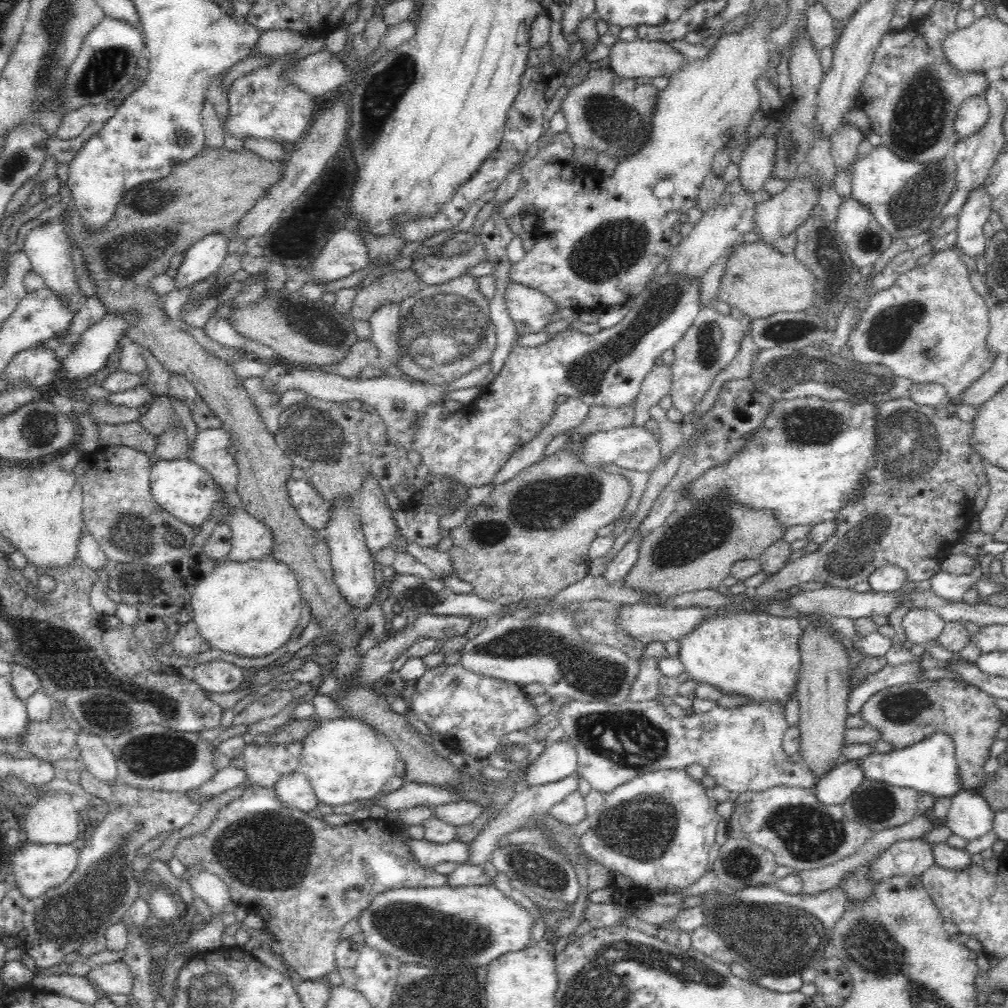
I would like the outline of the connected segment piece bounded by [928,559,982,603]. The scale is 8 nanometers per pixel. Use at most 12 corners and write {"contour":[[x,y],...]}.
{"contour":[[981,559],[971,574],[940,570],[928,578],[930,590],[948,602],[962,602],[982,575]]}

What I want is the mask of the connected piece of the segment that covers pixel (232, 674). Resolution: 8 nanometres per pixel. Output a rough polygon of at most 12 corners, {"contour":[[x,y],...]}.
{"contour":[[224,660],[194,665],[195,681],[210,692],[230,692],[242,667]]}

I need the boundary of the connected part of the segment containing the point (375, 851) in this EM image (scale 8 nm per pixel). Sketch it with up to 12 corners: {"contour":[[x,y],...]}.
{"contour":[[252,783],[179,840],[296,979],[382,892],[441,887],[388,818],[326,825]]}

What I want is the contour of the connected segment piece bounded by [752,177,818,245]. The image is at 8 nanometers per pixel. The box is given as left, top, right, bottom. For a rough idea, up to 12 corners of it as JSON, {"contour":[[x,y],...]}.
{"contour":[[792,179],[756,204],[752,232],[772,245],[808,219],[818,187]]}

